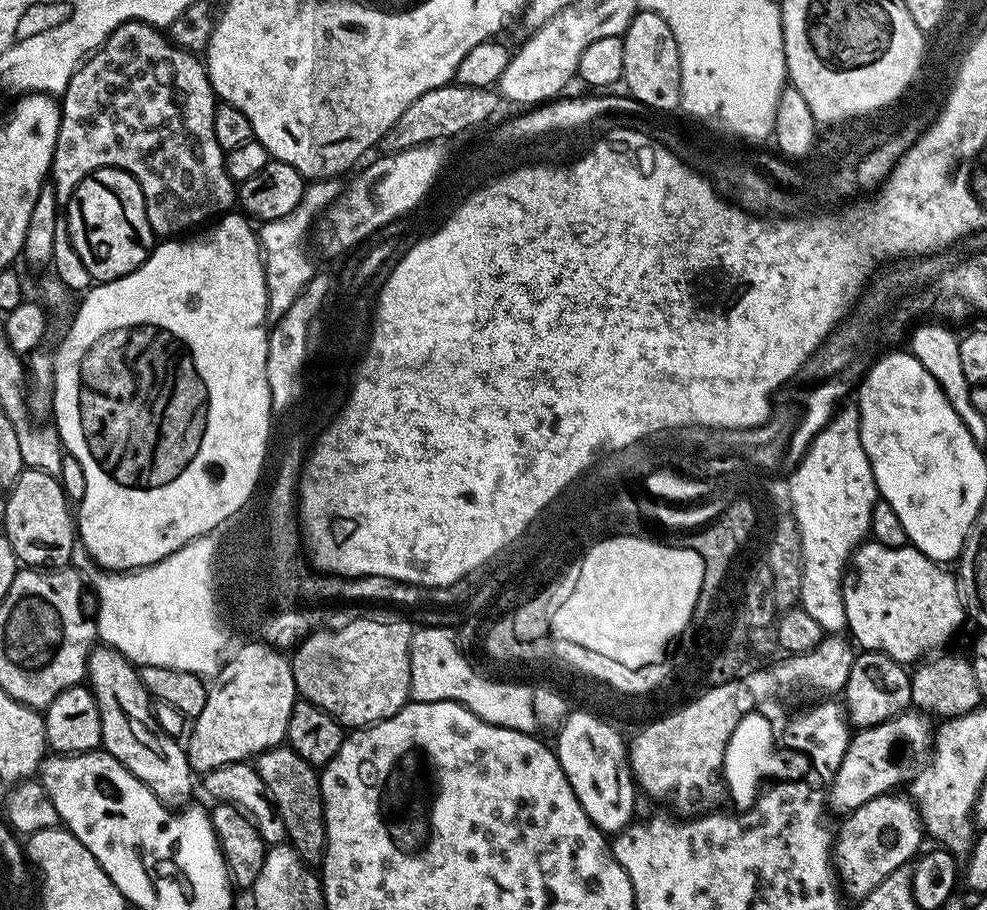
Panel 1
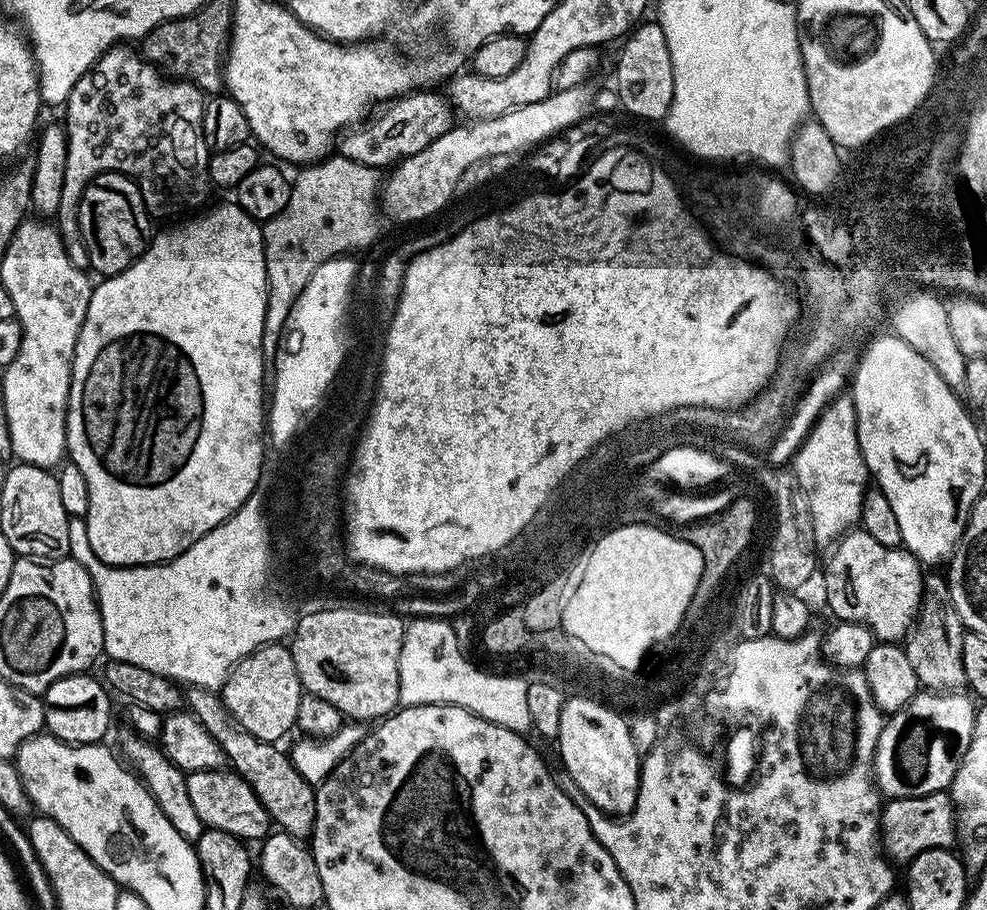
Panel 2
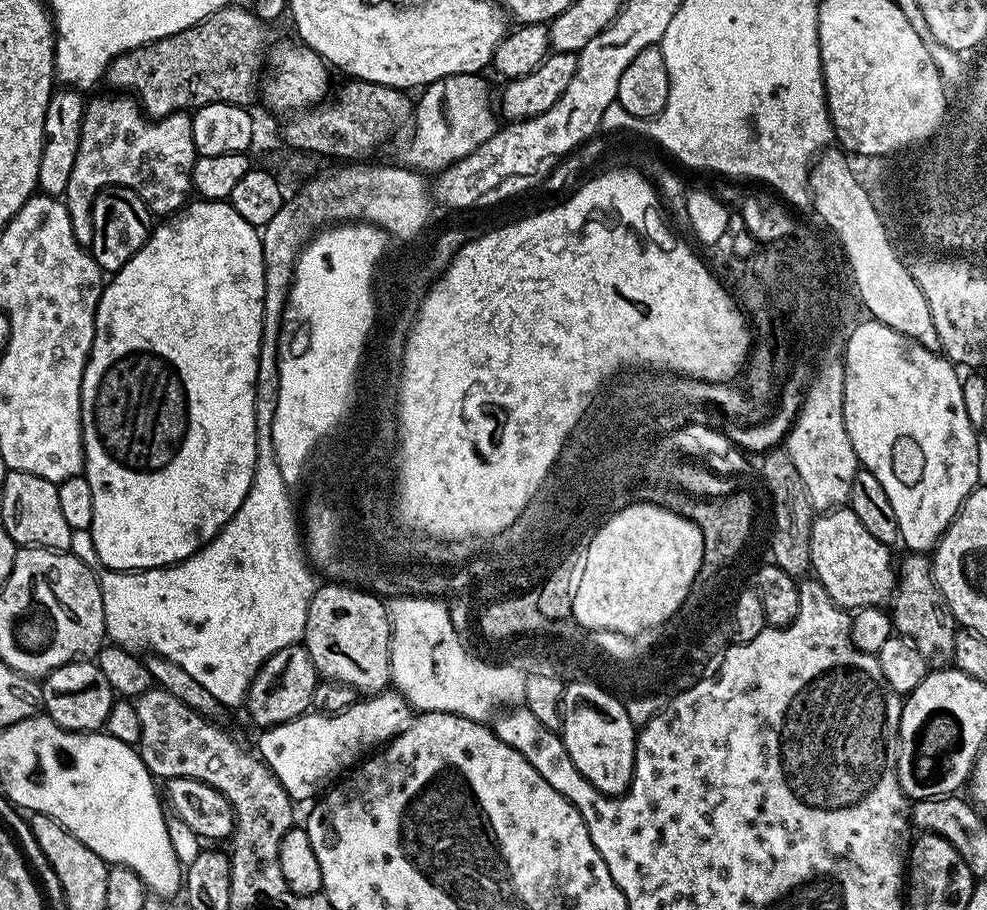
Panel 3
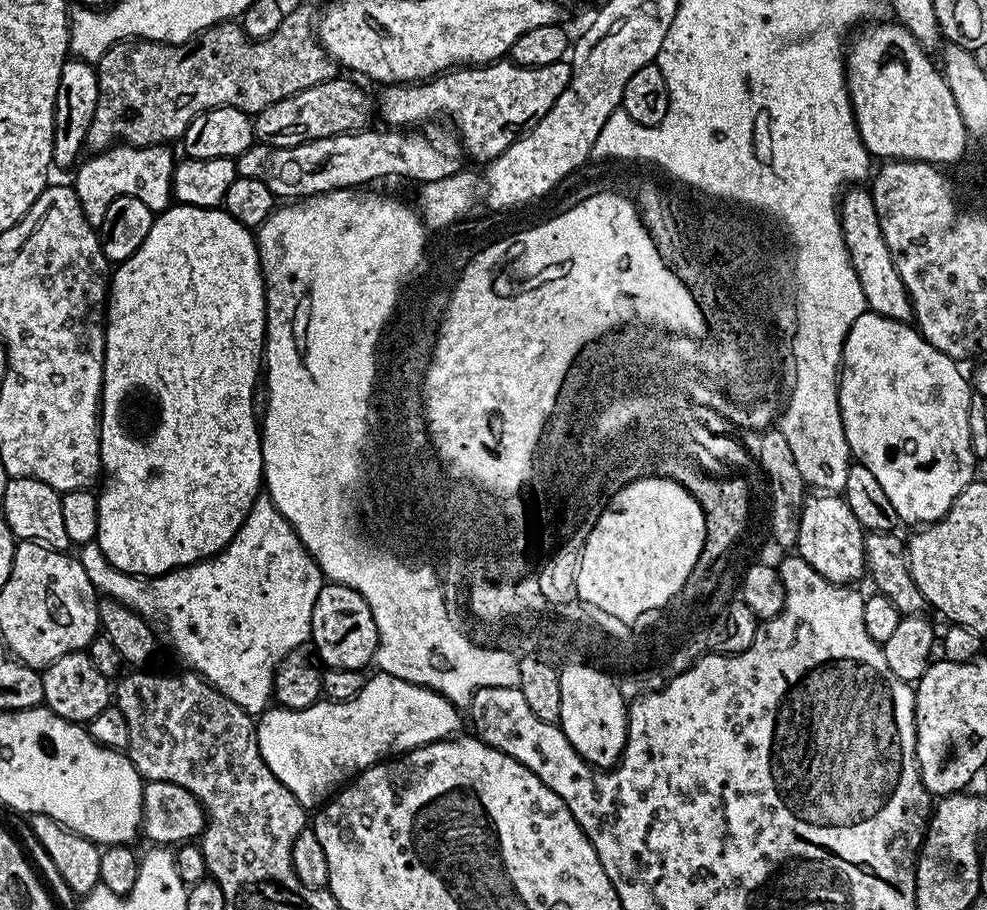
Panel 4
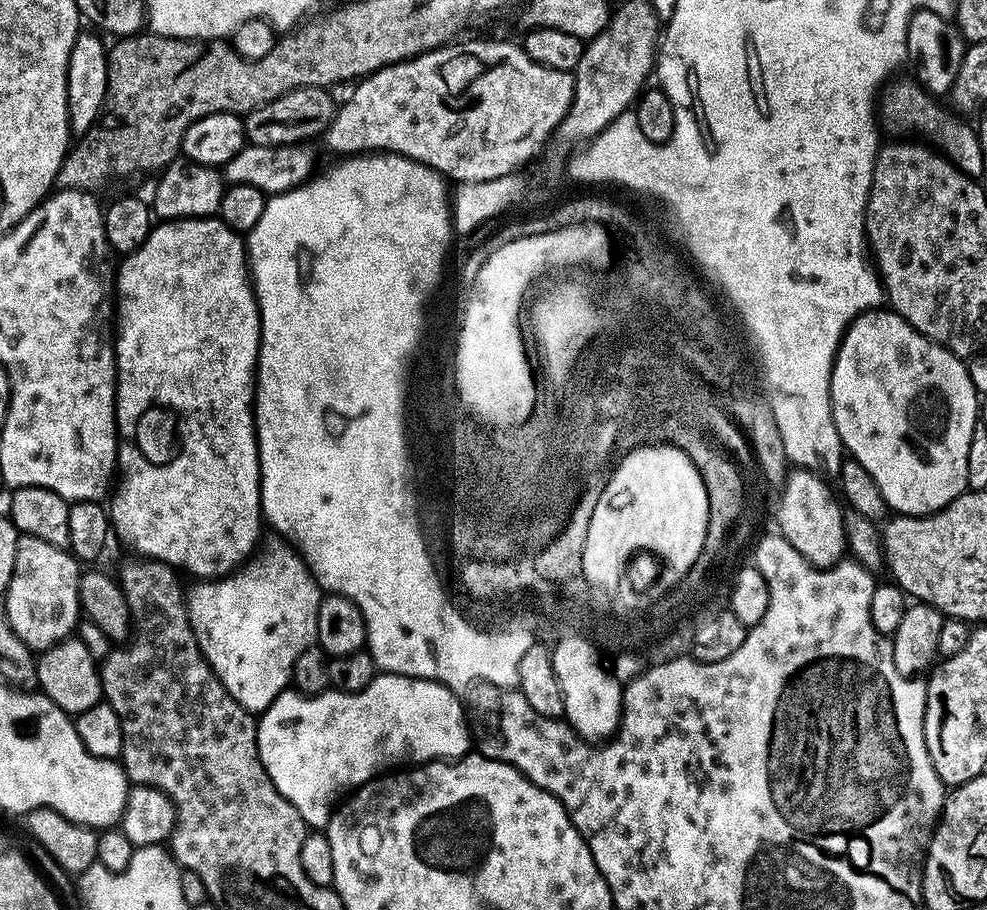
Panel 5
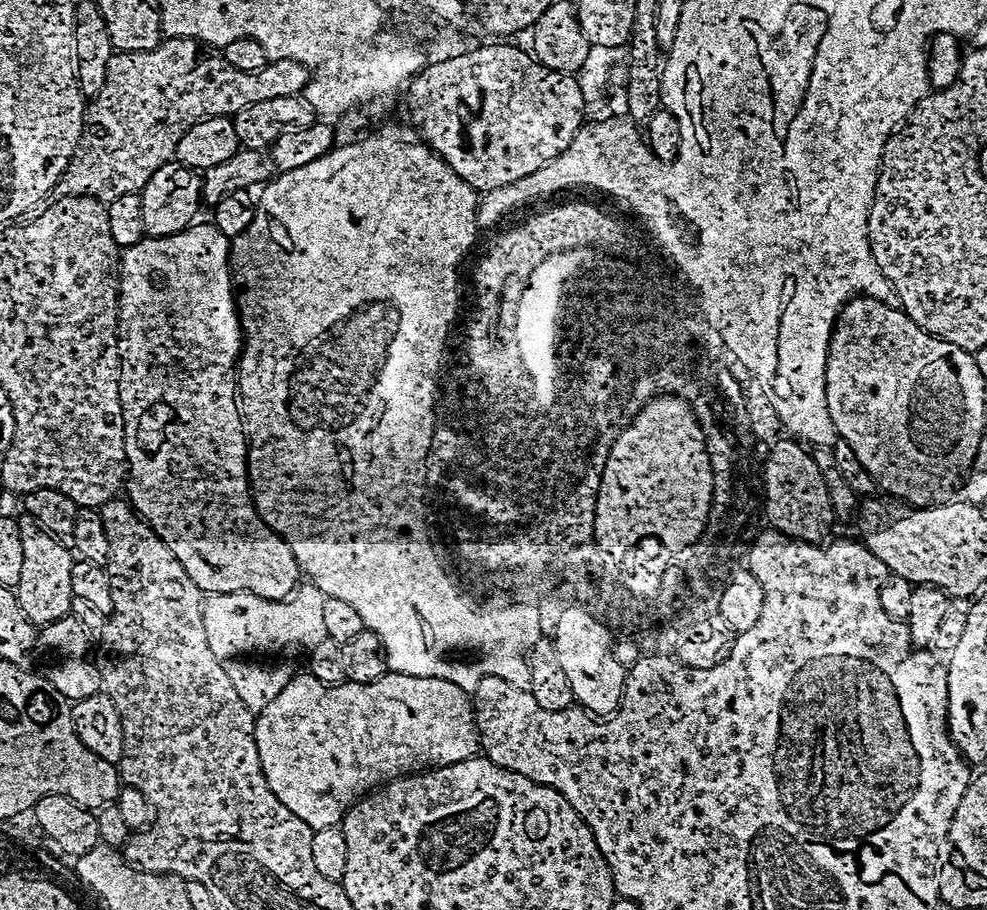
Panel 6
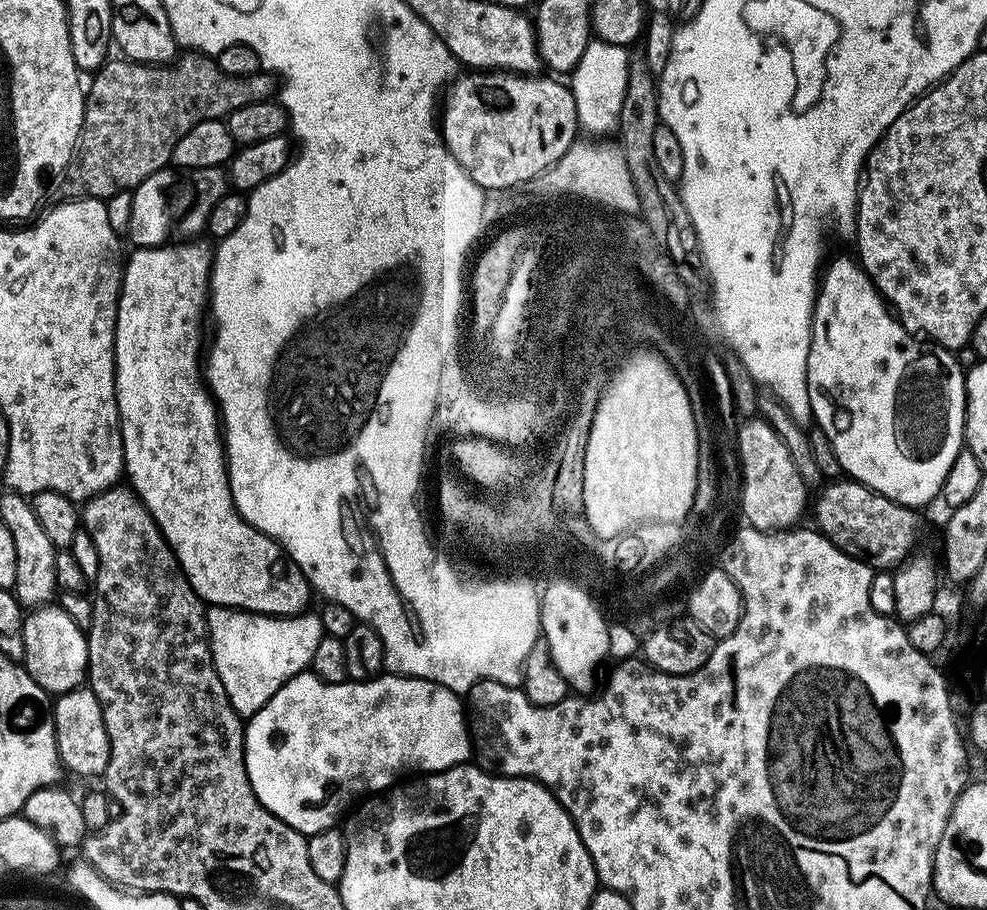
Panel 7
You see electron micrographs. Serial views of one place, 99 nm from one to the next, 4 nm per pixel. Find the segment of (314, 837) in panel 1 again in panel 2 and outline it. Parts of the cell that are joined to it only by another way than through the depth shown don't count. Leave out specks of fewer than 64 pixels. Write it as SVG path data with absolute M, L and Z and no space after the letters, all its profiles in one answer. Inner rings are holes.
M188 686L183 689L183 693L187 711L196 716L202 726L206 726L210 738L219 742L231 771L241 776L252 787L254 794L268 812L269 821L286 835L301 842L307 841L314 826L316 788L306 778L302 778L302 774L298 774L291 755L285 749L283 752L279 743L254 738L254 734L233 722L230 710L213 689Z

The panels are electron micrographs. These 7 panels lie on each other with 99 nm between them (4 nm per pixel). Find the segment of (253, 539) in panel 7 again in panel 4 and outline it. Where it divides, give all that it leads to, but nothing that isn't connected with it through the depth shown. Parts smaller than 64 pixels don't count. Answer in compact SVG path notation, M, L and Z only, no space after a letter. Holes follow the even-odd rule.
M173 203L164 209L153 219L150 226L150 234L138 246L138 250L129 260L123 261L120 268L111 273L110 291L108 293L108 303L106 305L106 323L104 325L104 381L100 391L100 467L102 469L102 481L104 480L104 489L98 492L98 534L95 543L102 550L102 554L118 570L127 572L129 576L142 576L151 578L162 576L166 572L172 572L175 568L182 568L189 564L196 564L199 560L206 560L210 556L217 556L222 552L225 546L238 534L250 506L261 495L262 481L264 478L264 459L260 449L260 433L258 427L258 412L252 409L252 391L256 388L256 379L262 376L262 361L264 359L264 346L266 343L266 333L268 330L268 306L264 302L264 276L260 272L260 252L256 248L256 238L253 229L247 228L242 222L238 222L225 212L223 207L203 208L202 206L190 206L189 204Z

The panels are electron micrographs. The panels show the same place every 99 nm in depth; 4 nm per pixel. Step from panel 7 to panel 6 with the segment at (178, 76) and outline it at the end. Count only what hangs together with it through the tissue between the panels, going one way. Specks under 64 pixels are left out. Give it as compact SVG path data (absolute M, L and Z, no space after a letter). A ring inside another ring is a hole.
M169 36L161 39L154 50L137 52L113 51L106 82L96 96L91 97L86 108L86 127L80 136L78 146L70 158L64 173L53 186L51 195L92 196L95 200L107 202L122 198L122 194L140 192L154 178L154 170L169 163L175 157L182 134L190 130L206 116L227 116L232 118L236 112L253 106L256 102L285 96L299 96L308 84L310 73L305 64L294 60L269 60L262 70L247 72L234 70L230 62L219 51L209 45L201 44L188 36Z

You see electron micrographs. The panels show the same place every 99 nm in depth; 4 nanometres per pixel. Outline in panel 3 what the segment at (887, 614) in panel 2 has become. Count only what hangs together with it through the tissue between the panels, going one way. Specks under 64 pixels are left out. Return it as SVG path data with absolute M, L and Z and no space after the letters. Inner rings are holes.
M841 506L838 508L833 508L831 510L821 511L819 515L817 515L812 521L812 529L810 530L810 558L812 559L811 571L814 573L815 579L819 580L822 587L826 590L826 594L828 595L828 597L831 598L831 600L833 600L838 605L838 607L843 608L845 610L859 610L861 608L871 608L873 606L884 606L887 605L889 601L891 601L896 591L896 582L898 579L898 568L897 565L894 563L894 556L892 560L892 552L893 549L889 547L889 545L883 544L882 542L878 542L878 538L874 538L874 534L870 534L870 530L866 530L866 526L862 526L862 522L858 522L858 514L854 514L851 510L851 507Z

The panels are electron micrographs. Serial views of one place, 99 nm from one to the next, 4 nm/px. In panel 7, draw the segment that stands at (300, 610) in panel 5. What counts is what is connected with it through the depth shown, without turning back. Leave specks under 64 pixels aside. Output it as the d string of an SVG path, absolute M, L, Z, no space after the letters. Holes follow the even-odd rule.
M212 606L206 612L208 618L208 643L212 645L212 661L218 678L232 703L232 709L241 718L250 718L290 678L305 671L318 650L318 642L326 635L319 615L312 610L298 616L263 616L261 612L246 612L238 608Z

